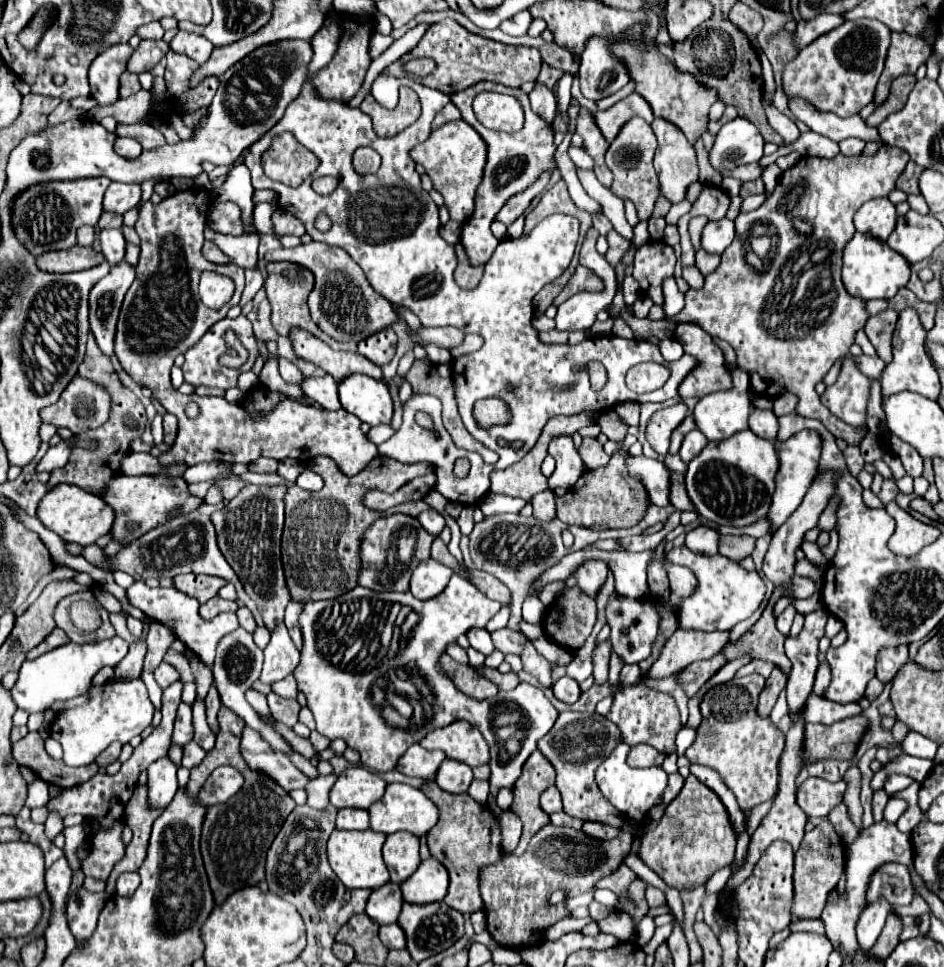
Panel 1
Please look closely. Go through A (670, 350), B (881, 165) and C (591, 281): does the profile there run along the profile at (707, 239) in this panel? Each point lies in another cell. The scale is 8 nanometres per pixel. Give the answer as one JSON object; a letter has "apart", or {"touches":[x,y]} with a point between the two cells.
{"A":"apart","B":{"touches":[733,239]},"C":"apart"}

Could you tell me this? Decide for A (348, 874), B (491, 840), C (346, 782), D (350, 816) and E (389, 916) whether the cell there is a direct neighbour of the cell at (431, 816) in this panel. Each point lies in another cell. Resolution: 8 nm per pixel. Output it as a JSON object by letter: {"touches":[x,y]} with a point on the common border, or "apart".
{"A":{"touches":[378,831]},"B":{"touches":[436,807]},"C":{"touches":[380,798]},"D":{"touches":[369,819]},"E":"apart"}

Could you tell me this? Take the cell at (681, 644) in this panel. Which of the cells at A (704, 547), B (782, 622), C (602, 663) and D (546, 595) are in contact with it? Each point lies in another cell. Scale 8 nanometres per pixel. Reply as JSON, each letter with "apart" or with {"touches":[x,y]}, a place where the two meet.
{"A":"apart","B":"apart","C":"apart","D":"apart"}

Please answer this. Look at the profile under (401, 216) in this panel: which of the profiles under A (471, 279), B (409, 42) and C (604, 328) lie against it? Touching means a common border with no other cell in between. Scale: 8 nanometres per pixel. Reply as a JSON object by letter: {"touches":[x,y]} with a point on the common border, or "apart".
{"A":{"touches":[454,270]},"B":{"touches":[374,79]},"C":{"touches":[600,335]}}

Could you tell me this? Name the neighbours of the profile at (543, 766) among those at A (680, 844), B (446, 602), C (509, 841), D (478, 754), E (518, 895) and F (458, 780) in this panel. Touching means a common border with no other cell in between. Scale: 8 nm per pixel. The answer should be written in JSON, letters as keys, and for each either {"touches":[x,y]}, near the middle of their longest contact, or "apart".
{"A":"apart","B":{"touches":[522,768]},"C":{"touches":[521,828]},"D":"apart","E":{"touches":[530,840]},"F":"apart"}

